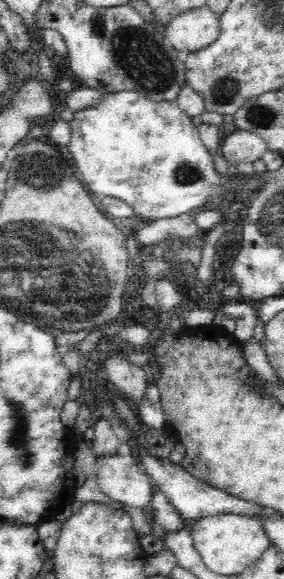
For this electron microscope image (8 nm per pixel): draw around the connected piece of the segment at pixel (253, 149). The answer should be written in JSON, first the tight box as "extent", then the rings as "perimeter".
{"extent":[221,129,268,164],"perimeter":[[[238,129],[229,130],[227,137],[221,142],[223,158],[228,164],[253,163],[261,159],[268,150],[265,141],[256,134]]]}

